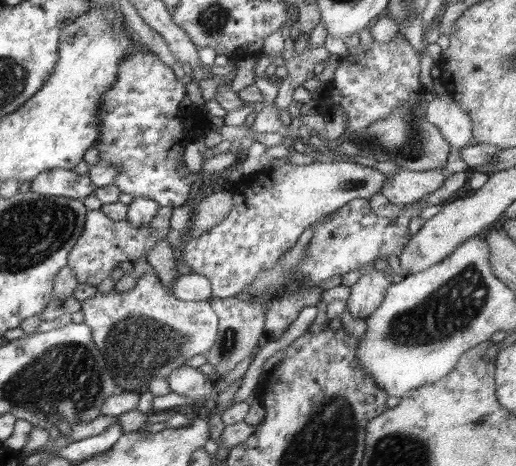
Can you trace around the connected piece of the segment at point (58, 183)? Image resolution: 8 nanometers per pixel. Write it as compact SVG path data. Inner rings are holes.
M63 168L40 172L30 184L31 190L37 194L64 196L80 201L93 193L96 188L87 174L79 175L73 170Z

